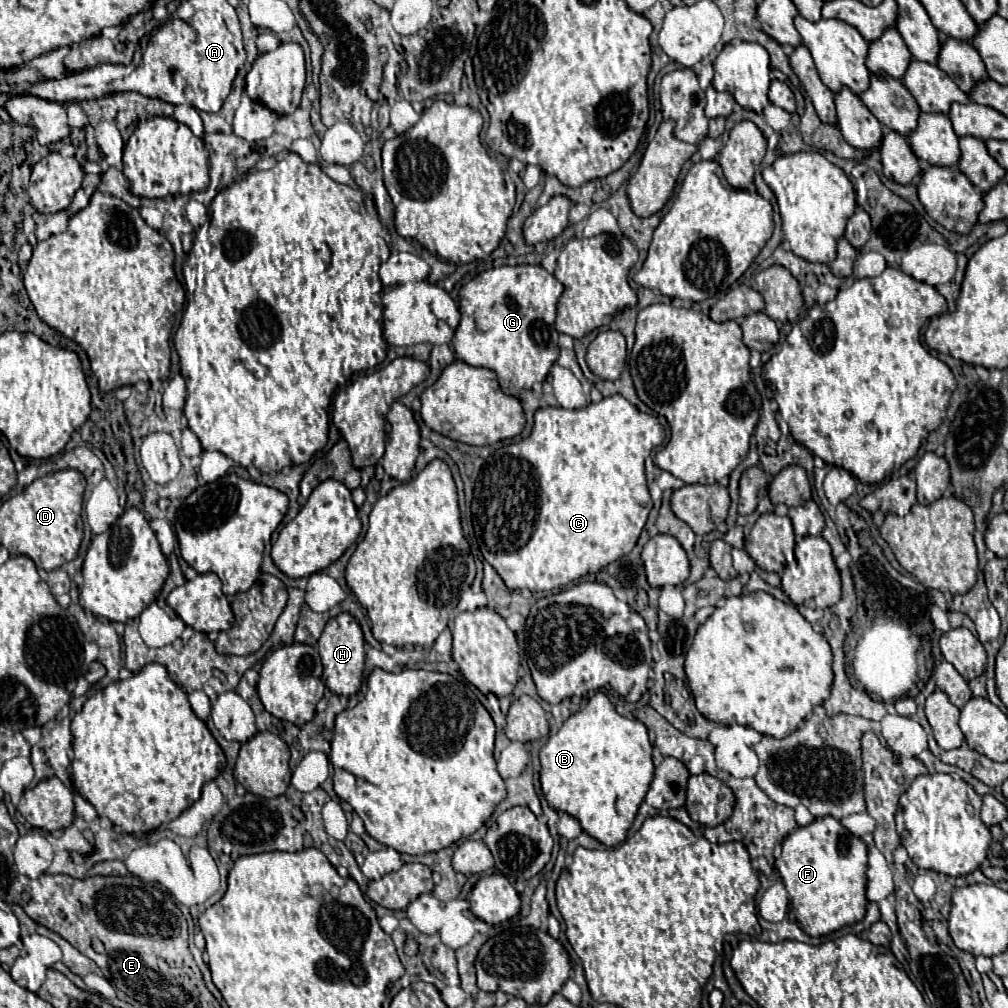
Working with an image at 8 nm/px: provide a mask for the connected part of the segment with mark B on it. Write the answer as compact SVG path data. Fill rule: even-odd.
M596 692L596 696L592 696L580 712L564 720L562 728L548 738L548 742L540 748L540 764L540 784L548 806L556 812L574 816L586 834L600 840L608 848L618 846L626 838L654 776L652 744L646 726L634 718L630 720L620 716L602 692Z

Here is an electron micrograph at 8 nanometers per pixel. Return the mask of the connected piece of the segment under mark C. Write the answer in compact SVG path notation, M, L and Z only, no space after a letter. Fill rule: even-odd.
M614 394L614 396L608 396L608 398L600 400L598 404L588 404L586 408L580 408L580 410L540 408L534 414L534 430L532 430L532 434L528 438L496 450L492 454L492 458L488 458L488 462L484 464L484 468L482 468L482 472L480 472L478 480L476 480L472 510L474 510L474 514L478 518L484 518L484 522L486 522L482 526L480 552L482 552L484 560L488 564L492 564L494 570L500 574L500 578L504 580L508 590L524 590L524 588L528 588L530 592L550 592L550 590L556 590L556 588L566 588L566 586L578 582L582 576L596 574L602 568L606 568L610 562L614 562L620 556L628 554L636 546L638 536L640 536L640 532L642 532L642 528L646 524L646 518L650 514L650 508L652 508L652 498L650 498L648 486L646 486L644 460L652 452L652 448L662 444L662 440L664 440L664 430L662 430L658 418L640 412L624 396Z

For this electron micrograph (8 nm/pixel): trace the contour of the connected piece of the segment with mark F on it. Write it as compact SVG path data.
M816 818L812 824L790 832L774 866L788 890L796 920L806 934L826 936L864 918L868 902L866 844L852 836L836 818Z

